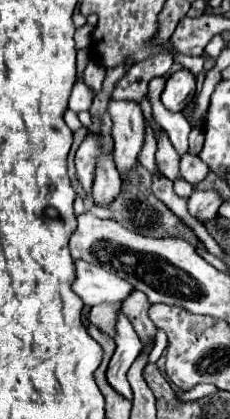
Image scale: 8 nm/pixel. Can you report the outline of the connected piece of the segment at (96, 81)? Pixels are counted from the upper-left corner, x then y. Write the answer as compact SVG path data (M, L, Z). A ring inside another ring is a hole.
M90 60L88 66L86 66L86 70L84 70L84 74L82 74L82 80L84 80L94 92L98 92L100 86L102 86L102 80L104 80L104 68L98 66L98 64L94 64L94 60Z

